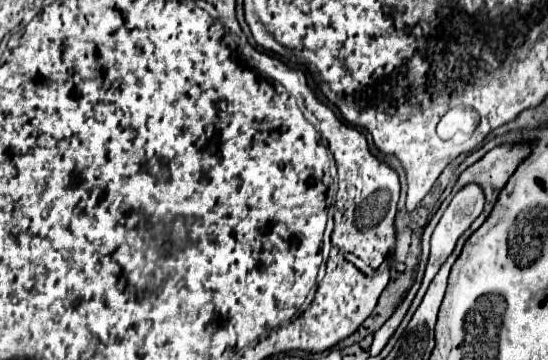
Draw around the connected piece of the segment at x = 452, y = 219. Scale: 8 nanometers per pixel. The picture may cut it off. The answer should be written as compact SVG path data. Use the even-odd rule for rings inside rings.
M466 184L466 186L464 186L462 190L458 190L458 194L452 198L450 206L446 208L444 216L440 218L440 222L438 222L438 226L436 226L436 230L434 230L434 234L432 234L432 242L430 242L430 244L432 244L432 250L430 250L430 260L428 260L428 264L426 264L426 274L424 274L424 280L422 280L422 288L420 288L420 292L416 294L416 298L414 298L410 310L408 310L406 318L402 320L404 324L410 320L410 316L412 316L414 310L418 308L418 304L420 304L420 300L422 300L428 284L430 284L432 278L436 276L438 268L444 264L444 260L446 260L446 258L450 256L450 252L454 250L458 236L462 236L462 234L470 228L470 224L482 214L482 208L484 208L484 192L482 192L482 188L480 188L478 184Z

